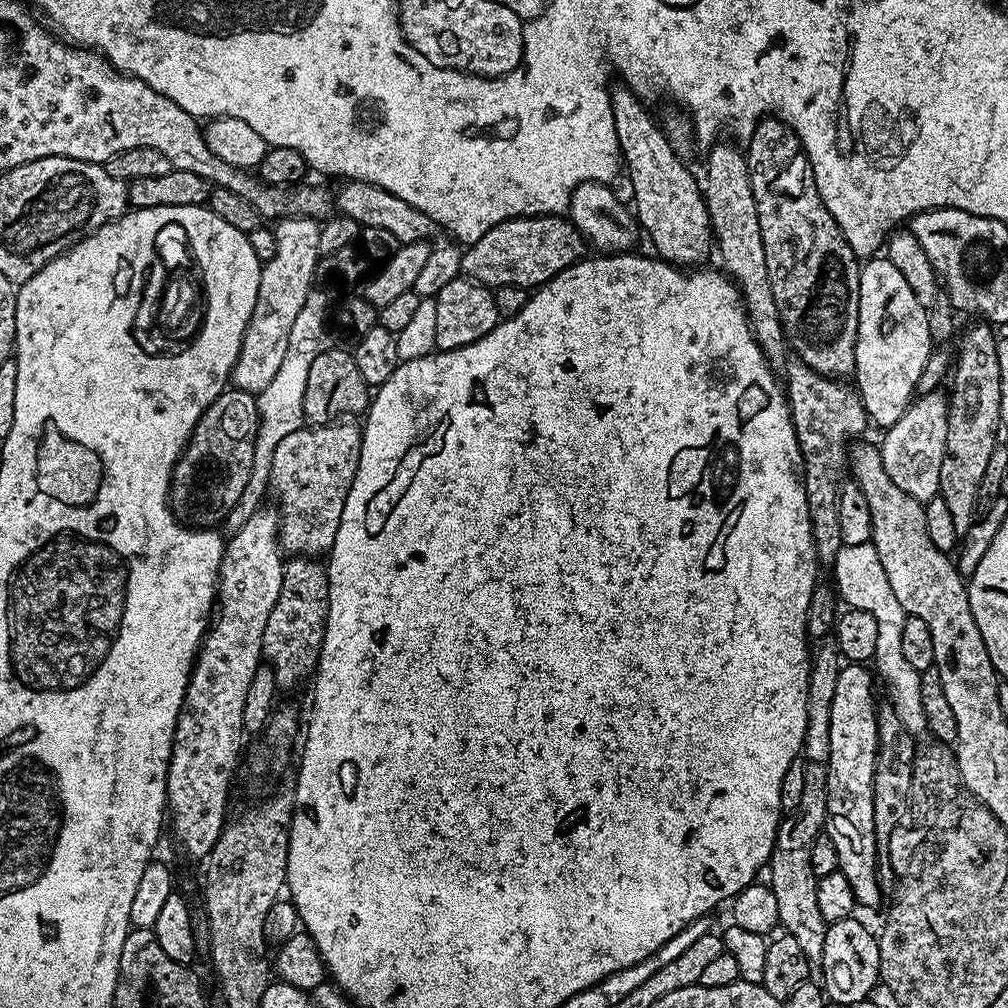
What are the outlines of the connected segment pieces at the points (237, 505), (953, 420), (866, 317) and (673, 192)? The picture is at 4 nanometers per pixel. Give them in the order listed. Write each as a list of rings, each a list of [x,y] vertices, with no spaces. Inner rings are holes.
[[[304,370],[279,372],[274,374],[270,386],[266,386],[266,390],[262,390],[256,396],[260,425],[254,442],[254,466],[250,470],[250,479],[246,482],[246,487],[242,489],[238,502],[234,502],[234,510],[230,510],[230,514],[224,520],[222,532],[225,537],[238,534],[238,530],[242,530],[247,520],[265,503],[264,494],[266,496],[270,490],[268,479],[270,478],[270,466],[274,462],[274,450],[278,450],[278,445],[288,435],[294,434],[294,430],[305,427],[304,399],[306,398],[307,377],[308,373]]]
[[[976,322],[972,329],[961,335],[960,353],[954,356],[952,392],[948,396],[948,433],[946,450],[942,454],[942,474],[938,474],[940,497],[950,510],[957,537],[964,537],[966,530],[978,519],[976,503],[982,500],[980,487],[982,474],[990,454],[998,447],[996,435],[1002,428],[999,407],[1002,389],[999,382],[999,356],[996,349],[998,336],[987,323]],[[956,372],[956,377],[955,376]]]
[[[886,258],[871,260],[860,269],[854,384],[869,421],[880,430],[887,430],[902,418],[916,396],[918,377],[928,355],[934,351],[934,341],[928,325],[929,309],[914,298],[914,290],[910,290],[906,278],[896,272],[894,262]]]
[[[627,86],[613,87],[612,113],[618,134],[618,146],[623,167],[632,183],[632,196],[636,199],[634,215],[639,227],[648,231],[655,255],[677,266],[696,266],[714,248],[712,223],[704,201],[702,184],[692,177],[692,172],[680,161],[677,149],[668,138],[667,131],[652,121],[644,109],[645,101]]]

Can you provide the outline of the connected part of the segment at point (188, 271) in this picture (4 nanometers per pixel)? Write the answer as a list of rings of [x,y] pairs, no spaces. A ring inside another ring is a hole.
[[[201,259],[192,260],[186,266],[176,264],[176,262],[168,262],[168,270],[164,274],[160,274],[156,278],[156,282],[152,284],[144,284],[144,288],[158,288],[158,294],[152,296],[150,306],[142,308],[140,314],[136,316],[132,322],[132,328],[138,343],[145,346],[153,346],[152,344],[176,344],[172,346],[187,346],[194,342],[200,341],[205,336],[205,328],[208,322],[208,311],[210,311],[209,294],[207,293],[207,279],[204,272],[204,263]]]

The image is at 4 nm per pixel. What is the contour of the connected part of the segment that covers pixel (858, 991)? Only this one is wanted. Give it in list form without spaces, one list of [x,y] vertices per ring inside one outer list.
[[[857,918],[839,920],[828,925],[826,930],[826,946],[822,946],[822,958],[819,967],[824,968],[824,980],[822,987],[826,993],[827,999],[836,1004],[851,1006],[854,1002],[868,999],[871,988],[880,980],[880,946],[877,937],[872,936],[872,932]]]

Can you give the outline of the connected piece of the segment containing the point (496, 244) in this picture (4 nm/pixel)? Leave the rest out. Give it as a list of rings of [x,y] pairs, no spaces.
[[[563,215],[516,217],[492,227],[463,251],[461,273],[493,290],[506,285],[532,290],[583,259],[584,248],[584,236]]]

